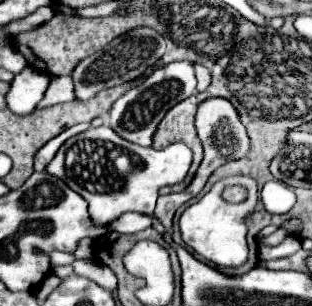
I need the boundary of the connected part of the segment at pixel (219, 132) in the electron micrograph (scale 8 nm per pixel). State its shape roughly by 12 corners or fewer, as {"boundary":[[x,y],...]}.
{"boundary":[[229,100],[201,102],[195,126],[205,158],[179,194],[159,196],[155,216],[173,214],[195,198],[223,164],[241,158],[241,120]]}

